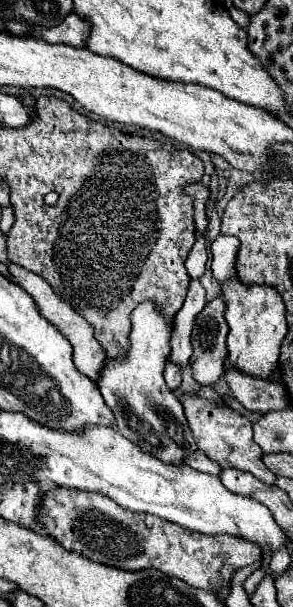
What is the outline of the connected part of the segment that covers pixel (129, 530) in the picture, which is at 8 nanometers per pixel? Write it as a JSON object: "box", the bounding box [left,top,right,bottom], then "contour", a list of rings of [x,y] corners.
{"box":[38,488,260,590],"contour":[[[56,488],[52,492],[44,494],[44,504],[38,512],[38,518],[42,524],[48,526],[50,536],[56,538],[66,550],[74,550],[94,562],[116,566],[120,570],[144,570],[144,568],[156,568],[166,572],[168,576],[176,576],[180,580],[186,580],[190,586],[196,588],[206,588],[206,590],[218,590],[224,584],[230,584],[230,578],[236,570],[242,566],[254,564],[260,560],[260,548],[248,540],[240,540],[238,536],[228,536],[228,534],[200,534],[192,532],[188,528],[180,528],[178,524],[168,524],[168,520],[156,520],[156,516],[144,516],[144,514],[134,514],[128,512],[126,508],[120,508],[114,500],[108,500],[106,496],[100,494],[90,494],[90,492],[80,492],[74,488]]]}

